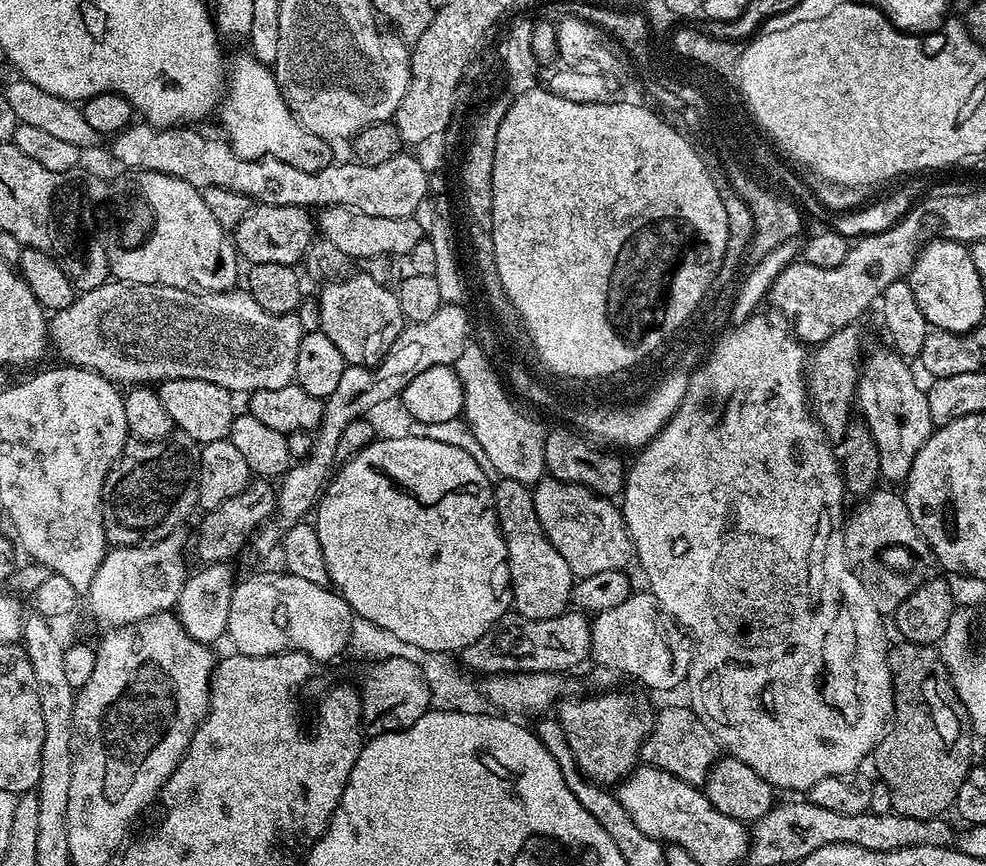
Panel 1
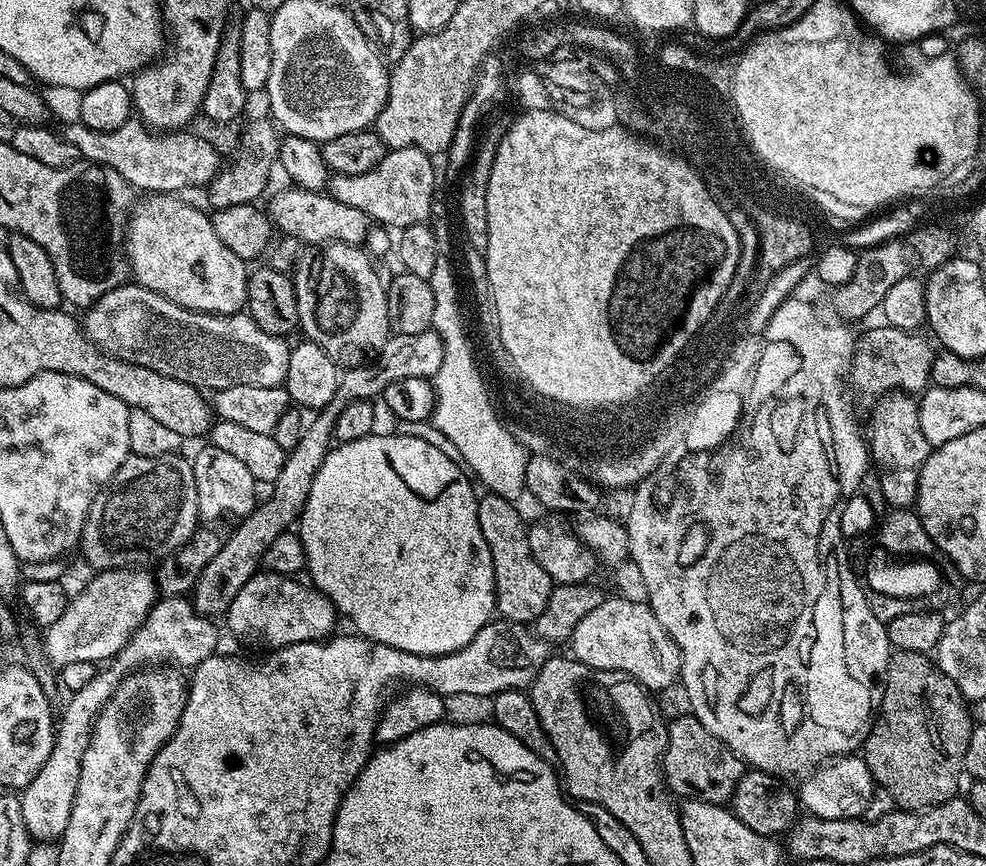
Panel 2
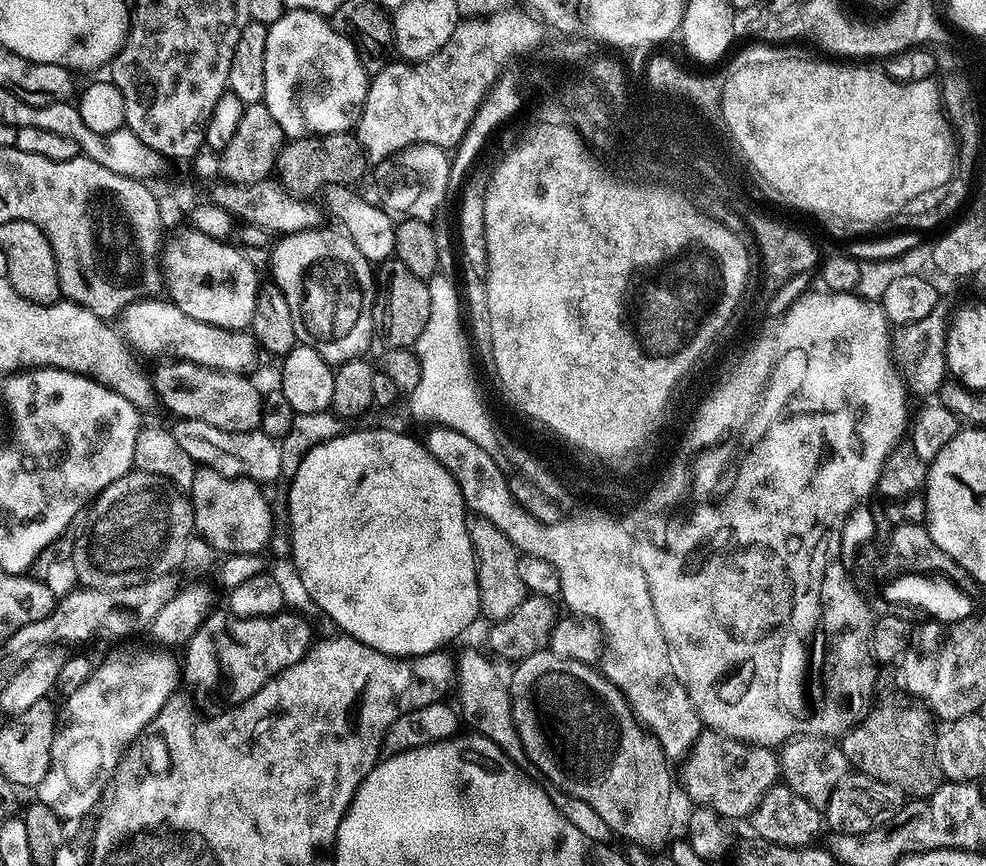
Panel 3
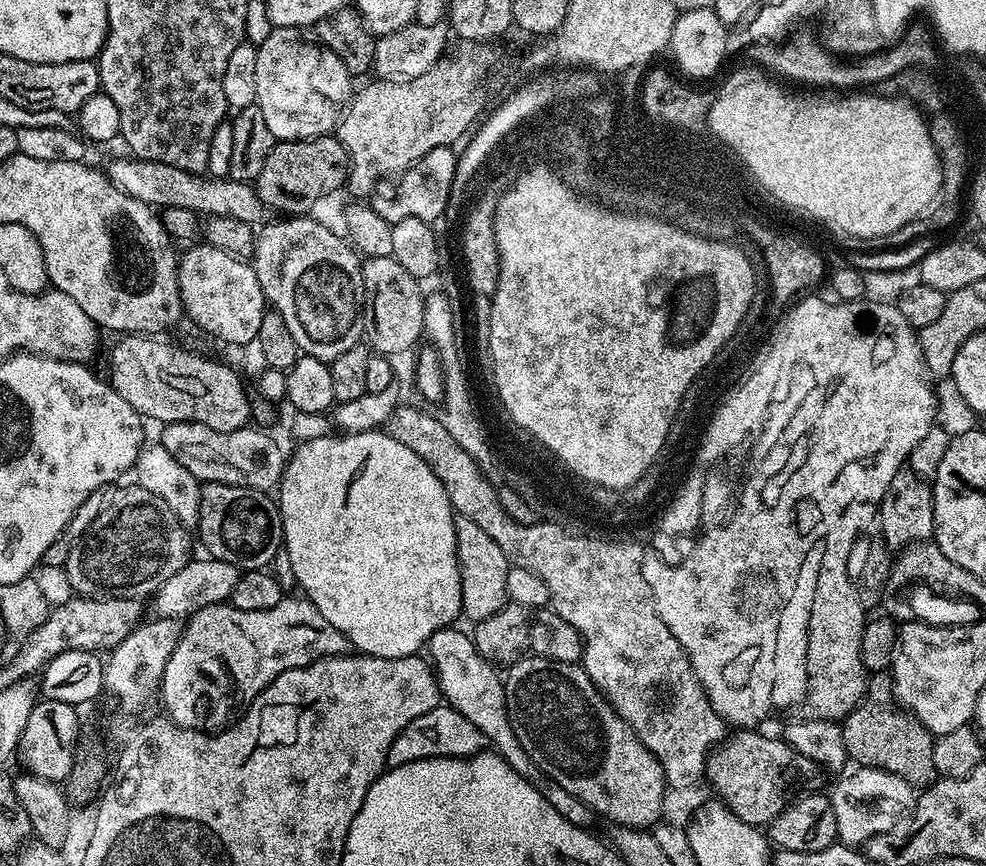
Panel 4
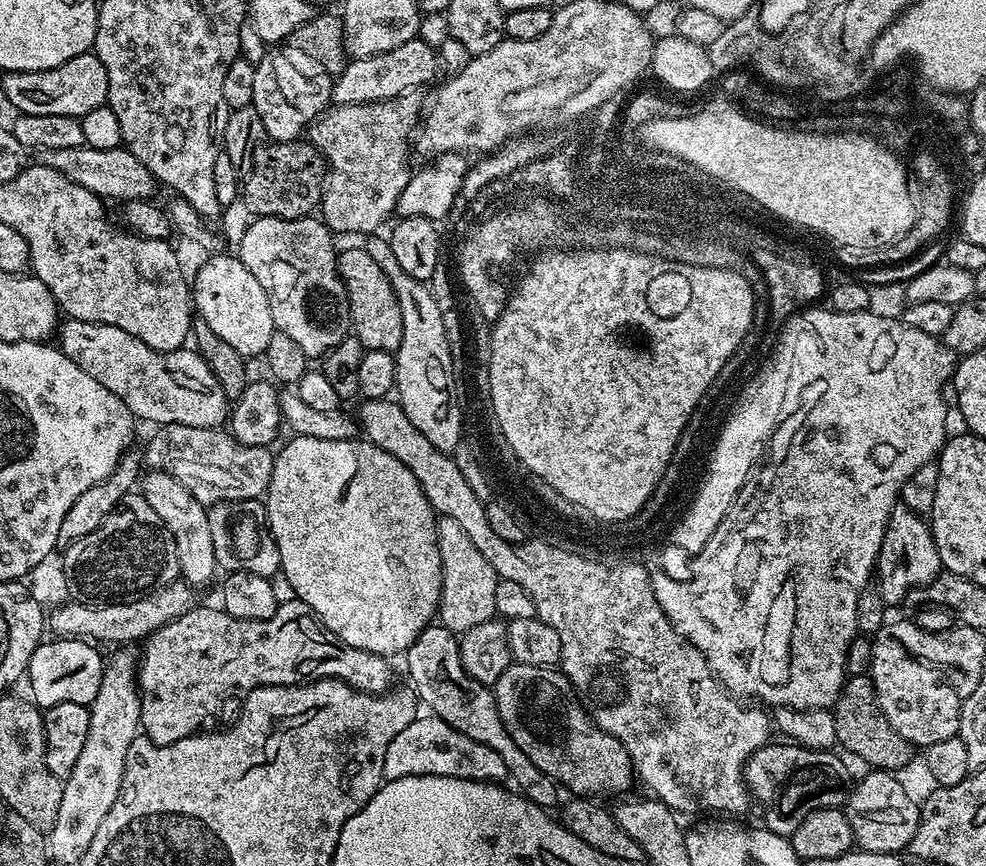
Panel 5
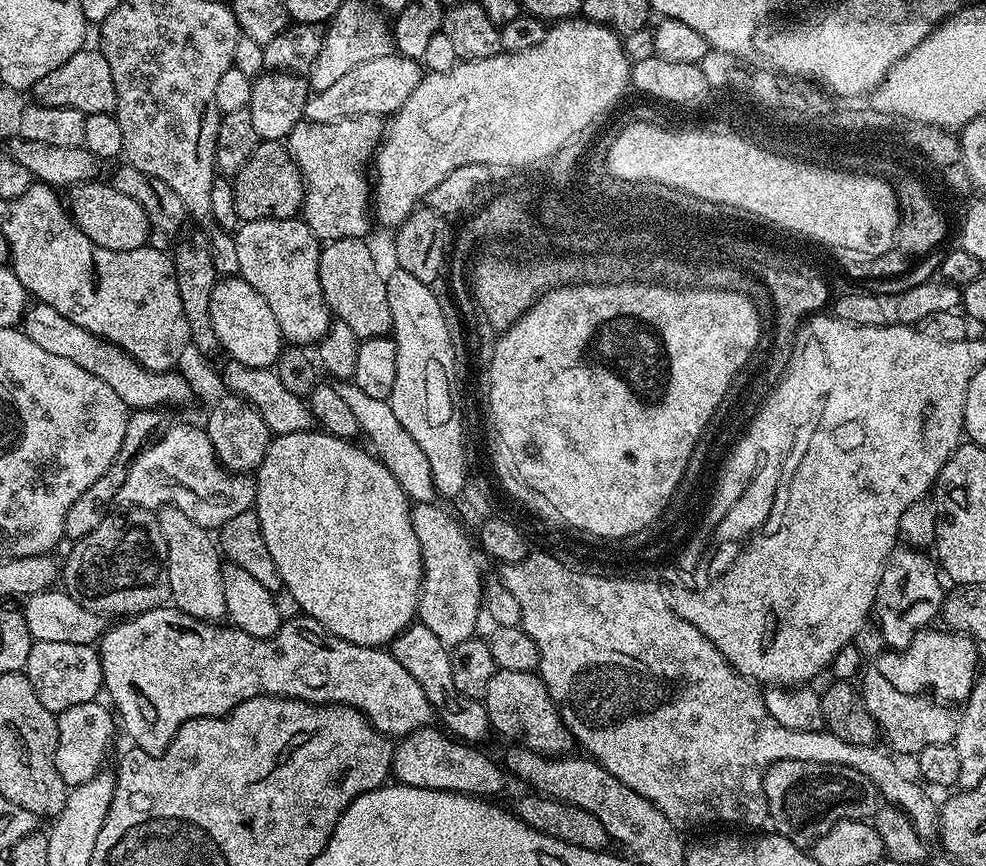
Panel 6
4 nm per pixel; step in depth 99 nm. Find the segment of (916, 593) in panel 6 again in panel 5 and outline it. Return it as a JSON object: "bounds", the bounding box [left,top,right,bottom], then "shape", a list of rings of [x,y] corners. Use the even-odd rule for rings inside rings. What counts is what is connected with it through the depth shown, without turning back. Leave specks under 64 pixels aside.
{"bounds":[875,502,942,605],"shape":[[[903,502],[892,507],[886,522],[886,534],[882,538],[880,552],[876,555],[875,571],[880,572],[878,591],[885,605],[900,604],[908,596],[911,588],[923,589],[942,571],[938,546],[932,537],[929,521],[919,512],[911,512]]]}

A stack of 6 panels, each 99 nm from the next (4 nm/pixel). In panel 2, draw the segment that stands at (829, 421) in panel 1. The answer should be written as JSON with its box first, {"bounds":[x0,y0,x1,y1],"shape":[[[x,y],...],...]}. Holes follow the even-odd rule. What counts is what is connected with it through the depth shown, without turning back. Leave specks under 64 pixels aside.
{"bounds":[850,326,934,398],"shape":[[[887,326],[872,328],[864,333],[861,331],[850,365],[851,387],[853,384],[862,395],[872,396],[871,398],[879,398],[889,392],[923,393],[931,381],[934,351],[928,345],[929,337],[920,335],[924,334]]]}

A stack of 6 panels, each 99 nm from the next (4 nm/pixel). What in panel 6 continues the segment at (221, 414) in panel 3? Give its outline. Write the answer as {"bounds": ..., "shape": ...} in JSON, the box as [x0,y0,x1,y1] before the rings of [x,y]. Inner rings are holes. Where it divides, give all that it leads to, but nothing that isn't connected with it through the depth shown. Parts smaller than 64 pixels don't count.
{"bounds":[22,303,193,409],"shape":[[[33,303],[22,317],[22,331],[26,334],[26,338],[30,338],[30,342],[36,343],[40,349],[55,354],[57,358],[70,358],[74,366],[82,366],[82,370],[102,378],[102,382],[106,382],[106,386],[110,386],[114,394],[118,394],[118,398],[122,398],[122,402],[128,405],[129,409],[167,409],[168,404],[184,404],[187,400],[193,399],[191,386],[179,372],[176,370],[151,372],[149,368],[142,367],[130,354],[126,354],[109,340],[90,334],[90,330],[82,330],[82,326],[74,326],[70,318],[62,318],[62,314],[54,310],[54,306]]]}

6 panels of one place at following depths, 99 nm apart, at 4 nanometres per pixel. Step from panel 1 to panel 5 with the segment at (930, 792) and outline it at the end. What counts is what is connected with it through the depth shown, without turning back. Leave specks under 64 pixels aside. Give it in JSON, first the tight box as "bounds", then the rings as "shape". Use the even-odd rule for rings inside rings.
{"bounds":[831,675,914,770],"shape":[[[871,675],[848,676],[844,682],[844,689],[840,698],[831,709],[836,731],[836,743],[845,753],[853,752],[860,760],[865,760],[872,770],[897,770],[904,768],[912,760],[914,746],[886,718],[876,701],[876,691],[872,685]],[[848,751],[848,752],[847,752]]]}

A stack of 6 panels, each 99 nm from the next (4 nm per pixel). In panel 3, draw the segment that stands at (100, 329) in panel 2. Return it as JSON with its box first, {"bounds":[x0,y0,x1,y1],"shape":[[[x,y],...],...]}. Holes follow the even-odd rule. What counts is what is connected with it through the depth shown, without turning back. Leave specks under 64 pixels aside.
{"bounds":[118,298,258,374],"shape":[[[145,298],[127,304],[118,317],[118,331],[125,344],[141,357],[164,356],[160,358],[237,374],[251,373],[256,364],[258,345],[255,336],[244,330],[198,322],[182,314],[182,310],[178,310],[178,306],[167,298]]]}

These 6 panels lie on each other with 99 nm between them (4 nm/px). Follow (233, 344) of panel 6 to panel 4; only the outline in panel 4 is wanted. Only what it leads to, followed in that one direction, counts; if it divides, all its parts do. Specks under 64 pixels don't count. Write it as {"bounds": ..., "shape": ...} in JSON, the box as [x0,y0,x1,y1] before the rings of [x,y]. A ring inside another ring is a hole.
{"bounds":[176,243,266,345],"shape":[[[196,243],[191,245],[193,248],[185,256],[183,253],[179,257],[176,266],[180,301],[184,303],[183,315],[187,319],[189,316],[202,331],[228,344],[251,345],[266,311],[264,291],[255,268],[230,254],[222,254],[222,250],[214,250],[214,246]]]}

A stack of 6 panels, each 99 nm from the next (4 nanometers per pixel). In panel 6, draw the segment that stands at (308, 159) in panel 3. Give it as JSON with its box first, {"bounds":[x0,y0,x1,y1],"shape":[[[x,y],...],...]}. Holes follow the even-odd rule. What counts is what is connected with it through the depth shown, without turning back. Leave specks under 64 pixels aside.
{"bounds":[232,140,303,222],"shape":[[[261,140],[254,154],[250,154],[246,166],[242,166],[242,170],[232,180],[232,189],[234,190],[234,210],[238,210],[238,218],[241,222],[289,220],[303,209],[303,176],[281,141]]]}

